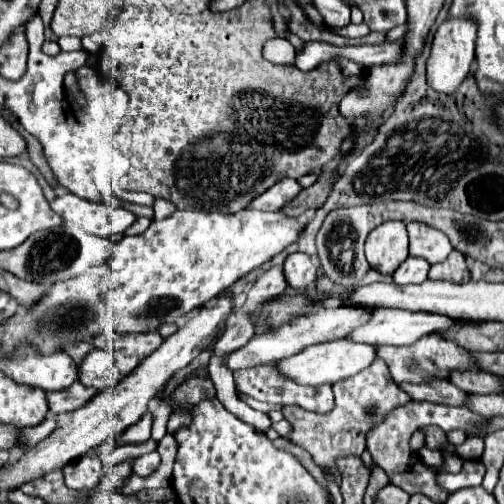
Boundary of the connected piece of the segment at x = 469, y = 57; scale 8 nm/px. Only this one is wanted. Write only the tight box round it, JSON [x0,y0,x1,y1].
[426,19,476,95]

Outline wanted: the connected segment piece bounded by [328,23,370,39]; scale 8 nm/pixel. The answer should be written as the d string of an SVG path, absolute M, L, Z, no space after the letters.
M350 23L350 25L344 26L341 29L328 27L328 31L342 35L342 37L354 37L354 39L356 39L356 37L364 37L364 35L368 35L368 33L370 33L370 29L368 29L368 25L366 25L366 23L360 23L360 25Z

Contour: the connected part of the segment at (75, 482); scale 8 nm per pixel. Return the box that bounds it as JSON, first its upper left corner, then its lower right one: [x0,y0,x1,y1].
[62,455,102,491]

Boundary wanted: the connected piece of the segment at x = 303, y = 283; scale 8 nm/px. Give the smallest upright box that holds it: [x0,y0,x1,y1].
[284,253,318,289]

